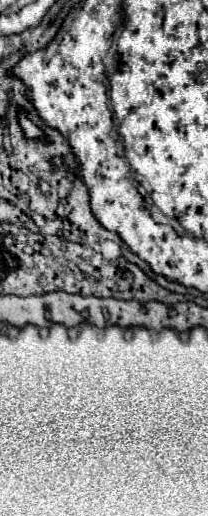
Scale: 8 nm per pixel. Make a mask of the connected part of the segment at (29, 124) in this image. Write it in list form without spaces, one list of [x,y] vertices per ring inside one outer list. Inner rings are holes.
[[[21,107],[17,109],[17,119],[19,119],[19,125],[21,125],[25,137],[45,137],[43,129],[39,129],[39,127],[27,117],[27,111],[25,111],[25,109],[21,109]]]

